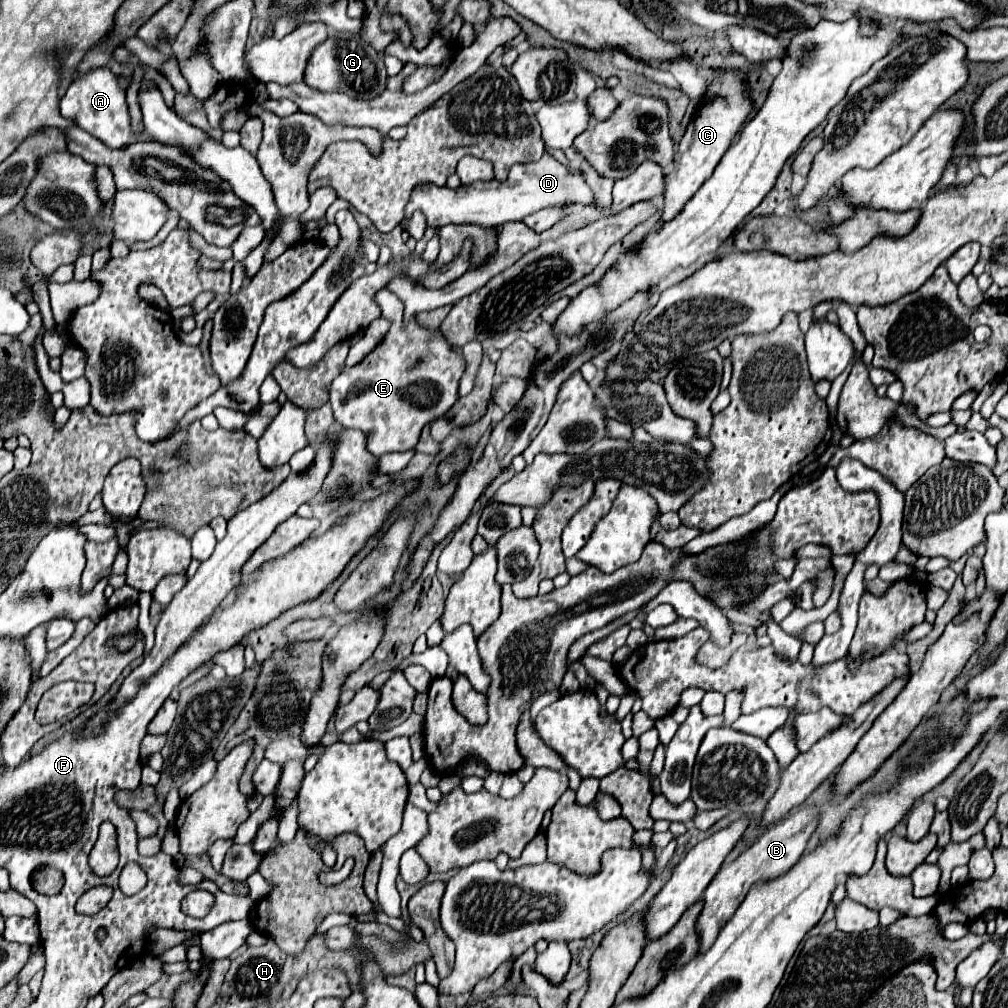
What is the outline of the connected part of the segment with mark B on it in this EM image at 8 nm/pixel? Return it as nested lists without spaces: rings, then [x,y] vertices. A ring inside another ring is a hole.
[[[813,808],[797,810],[795,814],[783,818],[781,822],[777,822],[775,826],[765,830],[751,848],[747,848],[741,856],[737,856],[731,864],[723,866],[715,874],[715,878],[711,880],[711,884],[707,886],[707,890],[703,894],[703,910],[697,916],[697,938],[699,938],[701,954],[705,950],[709,950],[709,946],[713,946],[717,934],[727,924],[727,920],[735,914],[735,910],[739,908],[739,904],[743,902],[743,898],[747,896],[747,892],[753,884],[765,882],[765,880],[767,882],[775,880],[777,876],[783,876],[797,864],[797,860],[803,856],[803,852],[807,848],[807,840],[811,838],[811,834],[817,826],[815,818],[817,818],[817,814]]]

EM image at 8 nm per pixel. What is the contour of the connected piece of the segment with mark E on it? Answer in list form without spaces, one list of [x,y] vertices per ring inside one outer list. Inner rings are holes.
[[[381,288],[375,294],[375,302],[383,310],[383,316],[389,318],[393,324],[389,332],[385,334],[383,342],[377,344],[377,348],[365,356],[359,364],[345,368],[331,384],[331,396],[329,404],[333,406],[335,420],[345,428],[359,428],[369,438],[369,452],[375,456],[383,456],[387,452],[405,452],[417,446],[421,438],[421,430],[431,424],[437,418],[443,418],[453,404],[457,402],[459,394],[459,380],[467,368],[463,356],[455,352],[451,346],[447,346],[447,340],[433,330],[421,328],[415,320],[411,320],[403,328],[403,302],[389,292],[387,288]]]

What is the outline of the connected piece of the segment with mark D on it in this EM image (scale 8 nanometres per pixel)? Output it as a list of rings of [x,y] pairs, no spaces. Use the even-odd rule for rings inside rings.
[[[549,152],[541,156],[539,162],[515,164],[505,182],[475,182],[471,186],[459,186],[451,190],[447,186],[423,184],[413,188],[411,200],[405,206],[405,218],[411,218],[415,212],[423,212],[427,226],[443,224],[477,224],[477,226],[501,226],[509,220],[523,220],[527,214],[541,210],[545,206],[563,206],[569,202],[593,204],[593,194],[587,188],[579,172],[571,172],[557,162]]]

